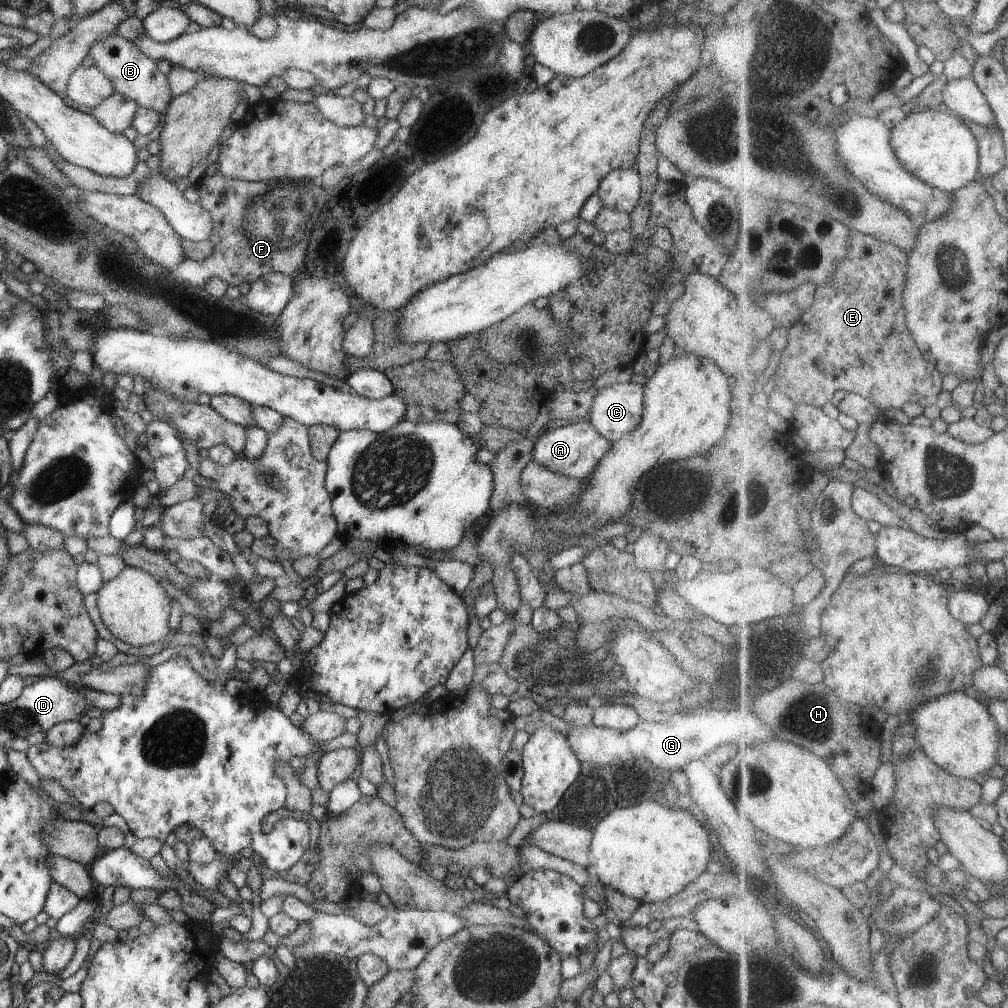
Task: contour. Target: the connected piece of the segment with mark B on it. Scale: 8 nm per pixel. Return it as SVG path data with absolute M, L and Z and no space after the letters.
M112 35L98 40L88 50L94 65L114 86L114 93L123 94L126 98L137 102L140 106L154 108L162 114L168 110L168 104L174 98L174 89L170 77L162 74L154 60L150 60L133 41L120 35Z

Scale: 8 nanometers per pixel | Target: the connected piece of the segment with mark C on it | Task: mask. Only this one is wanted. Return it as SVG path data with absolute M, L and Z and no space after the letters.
M617 382L594 391L587 419L600 436L616 442L640 424L644 412L644 385Z

